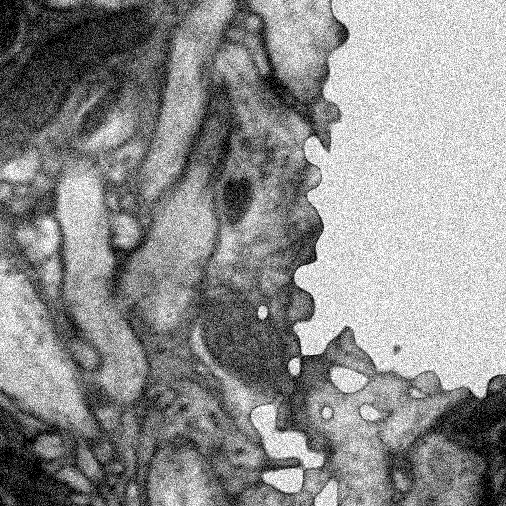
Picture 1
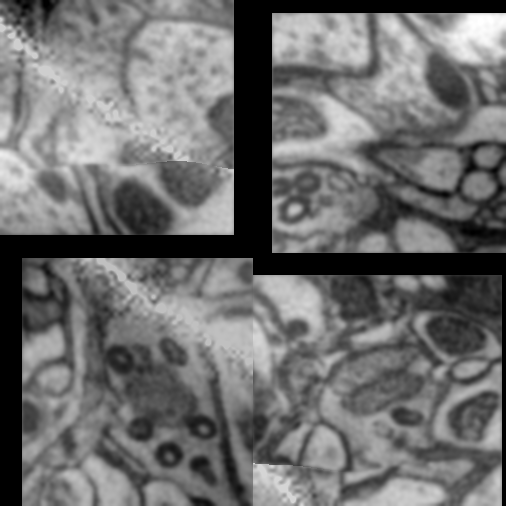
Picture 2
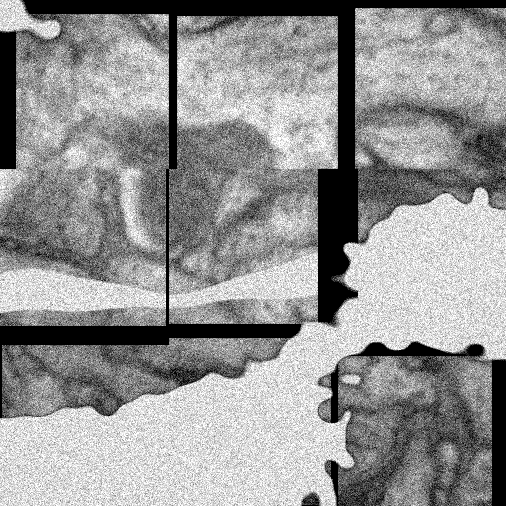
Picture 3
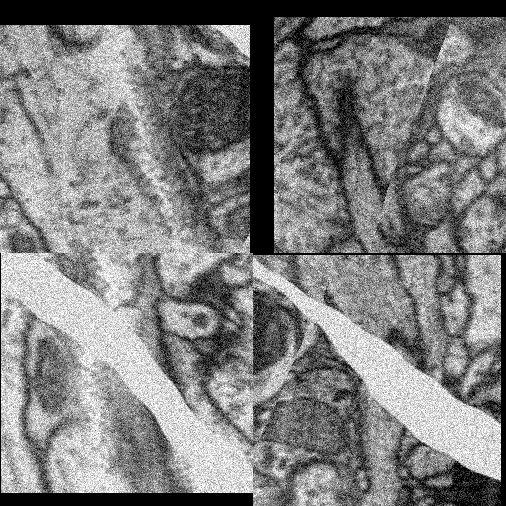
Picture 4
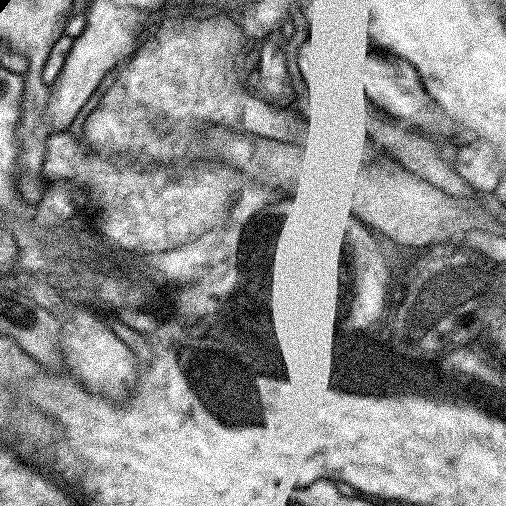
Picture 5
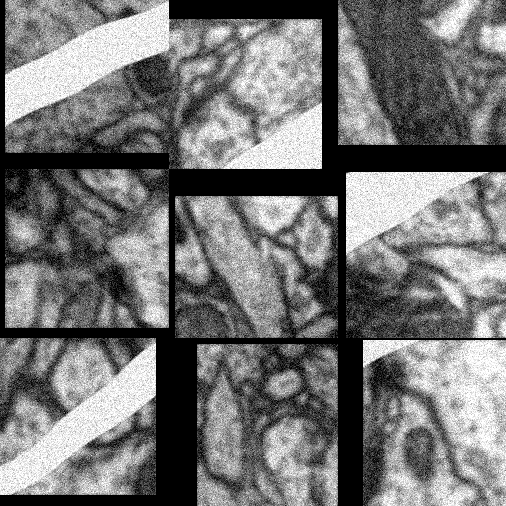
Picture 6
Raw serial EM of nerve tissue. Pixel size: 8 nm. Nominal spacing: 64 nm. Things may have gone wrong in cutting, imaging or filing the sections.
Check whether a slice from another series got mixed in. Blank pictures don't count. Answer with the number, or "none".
2

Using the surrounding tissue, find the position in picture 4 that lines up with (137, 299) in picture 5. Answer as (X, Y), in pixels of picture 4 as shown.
(145, 480)

